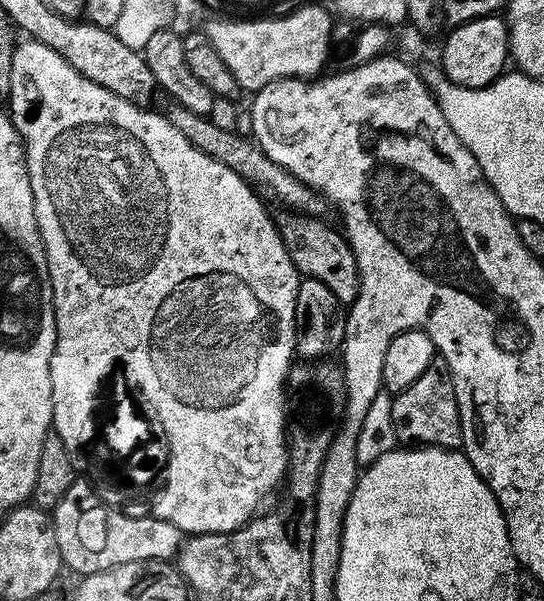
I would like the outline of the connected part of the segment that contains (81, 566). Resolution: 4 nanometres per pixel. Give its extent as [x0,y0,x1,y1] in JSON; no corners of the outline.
[52,480,184,575]

